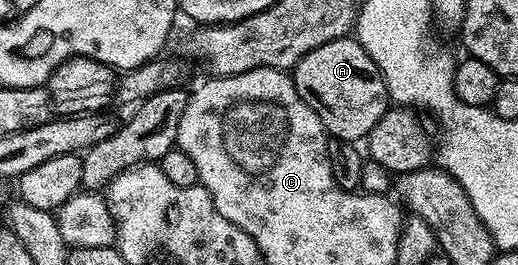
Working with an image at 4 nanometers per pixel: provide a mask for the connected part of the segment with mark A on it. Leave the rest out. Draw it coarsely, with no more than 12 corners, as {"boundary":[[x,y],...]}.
{"boundary":[[352,36],[290,77],[333,138],[367,139],[390,109],[380,69]]}

